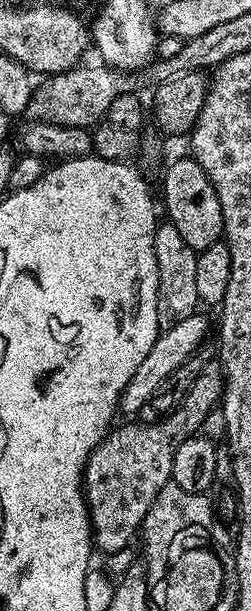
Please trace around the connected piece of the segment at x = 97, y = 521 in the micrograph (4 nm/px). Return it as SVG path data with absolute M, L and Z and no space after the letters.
M220 364L205 365L199 379L195 379L191 391L187 391L187 395L173 412L166 413L160 419L146 420L146 425L119 426L120 424L118 424L97 446L97 450L89 456L89 462L85 465L83 488L85 502L89 504L89 521L93 525L93 543L100 552L102 549L105 553L117 553L120 549L128 547L132 537L134 540L138 536L151 503L155 503L159 491L163 491L163 487L170 484L175 463L175 451L179 451L179 443L183 443L200 430L203 419L207 419L207 415L212 409L220 406L221 395L224 391L225 379Z

